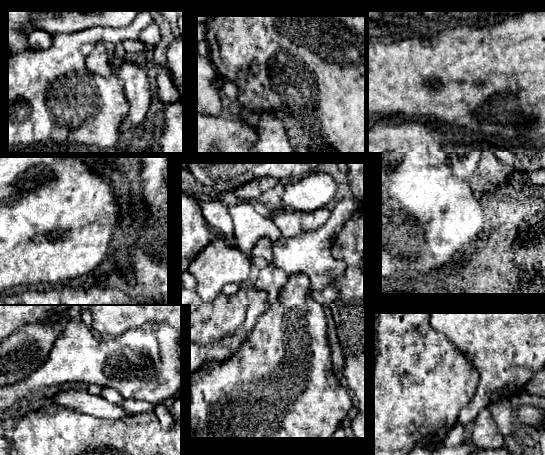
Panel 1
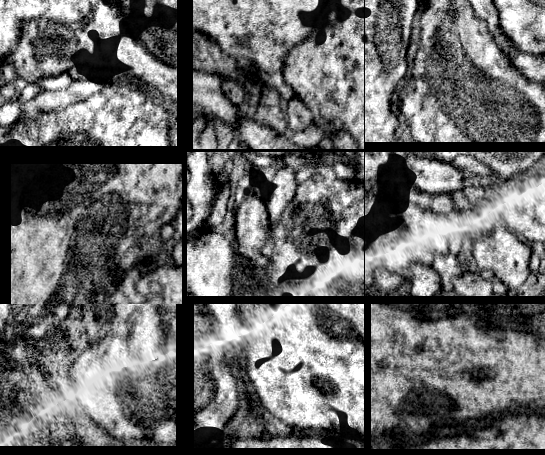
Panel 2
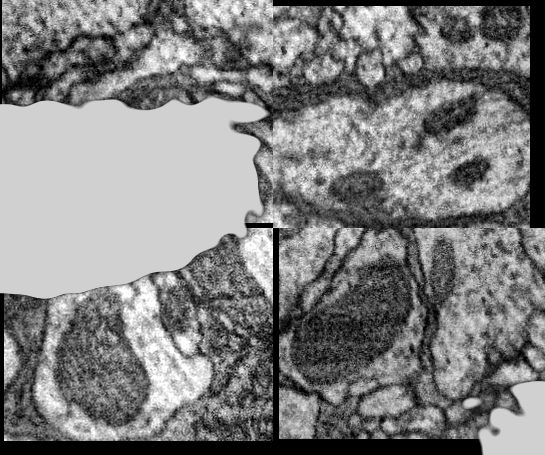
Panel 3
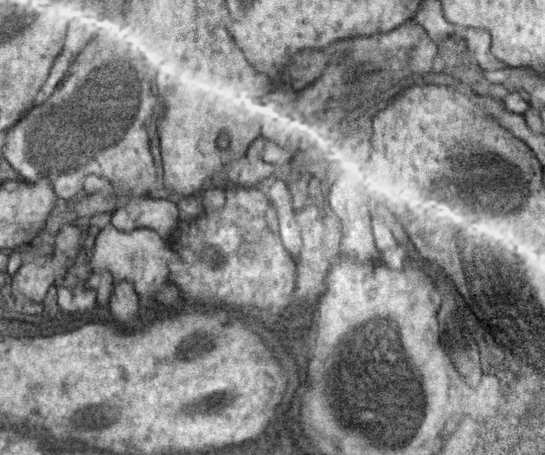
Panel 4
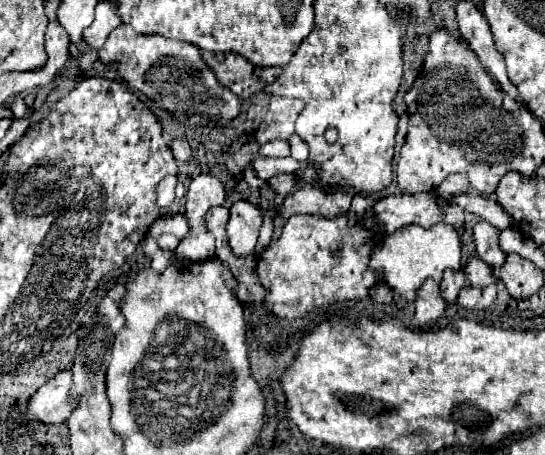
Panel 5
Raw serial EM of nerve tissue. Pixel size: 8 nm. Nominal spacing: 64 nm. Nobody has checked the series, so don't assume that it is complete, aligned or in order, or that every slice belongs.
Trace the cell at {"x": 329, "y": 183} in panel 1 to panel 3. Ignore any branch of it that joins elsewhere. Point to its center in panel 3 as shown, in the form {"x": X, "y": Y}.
{"x": 392, "y": 401}

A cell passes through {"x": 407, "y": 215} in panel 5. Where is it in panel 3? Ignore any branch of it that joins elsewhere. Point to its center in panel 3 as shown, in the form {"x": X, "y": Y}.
{"x": 428, "y": 419}

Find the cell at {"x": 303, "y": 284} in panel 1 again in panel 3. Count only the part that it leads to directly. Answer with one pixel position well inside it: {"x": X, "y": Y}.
{"x": 370, "y": 71}

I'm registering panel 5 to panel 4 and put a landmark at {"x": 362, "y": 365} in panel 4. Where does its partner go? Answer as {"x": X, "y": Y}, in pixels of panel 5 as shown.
{"x": 192, "y": 360}

